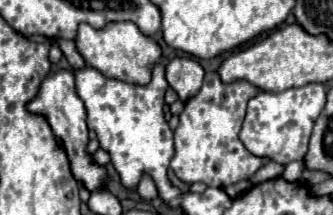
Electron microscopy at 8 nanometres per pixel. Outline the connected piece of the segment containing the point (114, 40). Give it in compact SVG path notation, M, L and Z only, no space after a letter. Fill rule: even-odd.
M82 23L76 35L76 47L88 67L98 69L106 77L120 79L132 85L148 85L154 65L162 61L160 45L150 35L144 35L134 23L110 23L100 31L90 27L88 23Z

